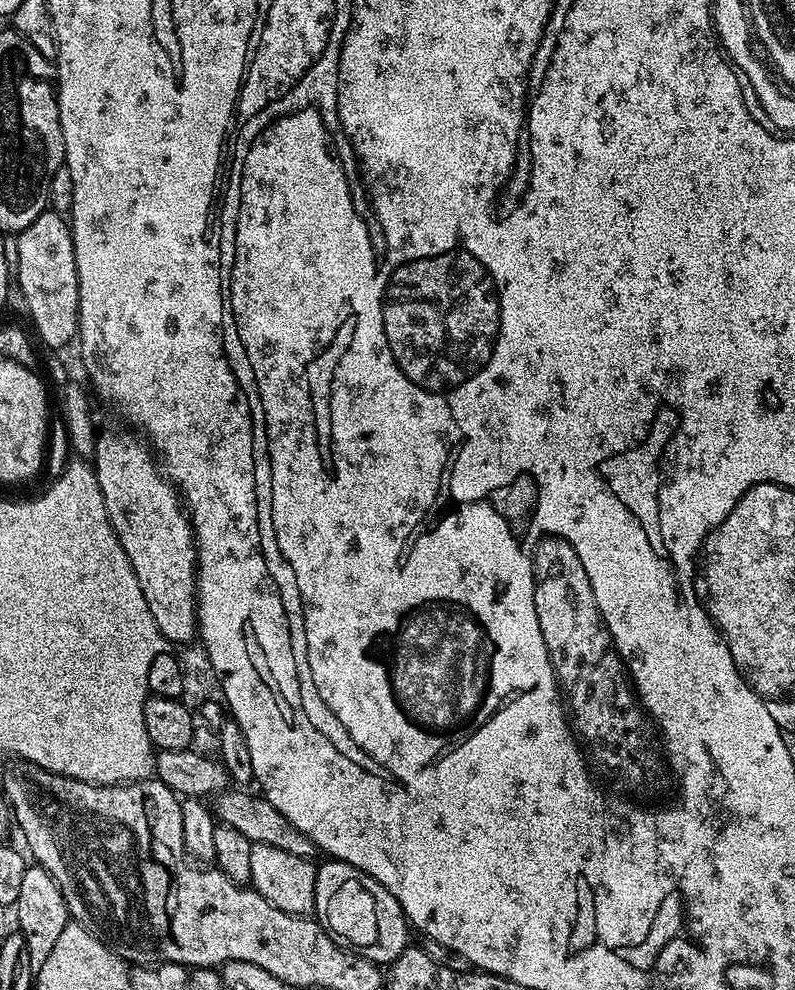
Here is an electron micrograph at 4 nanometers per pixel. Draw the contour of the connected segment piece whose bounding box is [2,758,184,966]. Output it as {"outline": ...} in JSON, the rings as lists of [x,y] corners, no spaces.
{"outline":[[[19,758],[13,759],[11,761],[12,764],[8,769],[4,772],[4,788],[2,788],[2,795],[8,799],[8,806],[12,809],[12,815],[14,817],[15,827],[20,828],[20,832],[24,835],[24,840],[28,843],[27,851],[30,853],[32,851],[31,859],[35,861],[39,867],[46,869],[51,876],[58,882],[58,886],[62,890],[62,894],[66,898],[66,906],[68,907],[68,915],[71,917],[75,923],[81,924],[83,928],[86,930],[90,930],[95,936],[103,942],[109,950],[113,952],[115,956],[119,956],[121,960],[127,962],[132,966],[165,966],[164,964],[170,964],[170,966],[180,966],[180,958],[184,958],[184,956],[178,956],[180,952],[182,952],[182,948],[180,948],[180,944],[178,944],[178,940],[176,940],[176,934],[174,934],[174,914],[176,914],[176,908],[178,908],[178,870],[174,868],[174,866],[170,866],[170,864],[166,864],[166,862],[162,862],[158,856],[156,856],[156,848],[154,848],[154,844],[156,844],[156,832],[154,832],[154,828],[152,826],[146,826],[146,822],[144,822],[144,804],[141,802],[142,798],[146,798],[146,786],[150,786],[150,778],[147,780],[138,780],[130,784],[87,784],[86,782],[82,782],[81,780],[75,780],[74,778],[70,778],[69,776],[63,776],[62,774],[54,774],[50,770],[46,770],[42,766],[38,766],[37,764],[32,764],[28,760],[21,760]]]}

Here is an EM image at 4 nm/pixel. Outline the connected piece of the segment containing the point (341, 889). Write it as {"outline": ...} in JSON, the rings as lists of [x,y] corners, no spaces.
{"outline":[[[328,858],[325,861],[324,865],[321,863],[317,867],[314,882],[314,902],[316,903],[314,916],[320,927],[338,947],[359,956],[365,956],[373,964],[391,965],[392,961],[398,958],[398,954],[402,954],[402,950],[410,944],[408,940],[410,925],[404,917],[402,906],[394,898],[394,894],[390,894],[390,890],[386,890],[386,886],[379,884],[368,872],[358,870],[341,860]]]}

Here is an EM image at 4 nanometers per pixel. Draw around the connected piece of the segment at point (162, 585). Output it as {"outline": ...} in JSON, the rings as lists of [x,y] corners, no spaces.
{"outline":[[[108,428],[96,438],[94,467],[106,514],[110,518],[110,526],[114,526],[118,534],[118,542],[122,542],[122,550],[126,550],[126,558],[130,558],[130,566],[134,566],[138,586],[142,586],[142,598],[146,598],[150,614],[154,614],[154,622],[158,622],[158,630],[164,635],[165,641],[188,644],[198,636],[196,537],[192,531],[192,522],[176,485],[162,471],[151,447],[135,431],[127,431]]]}

